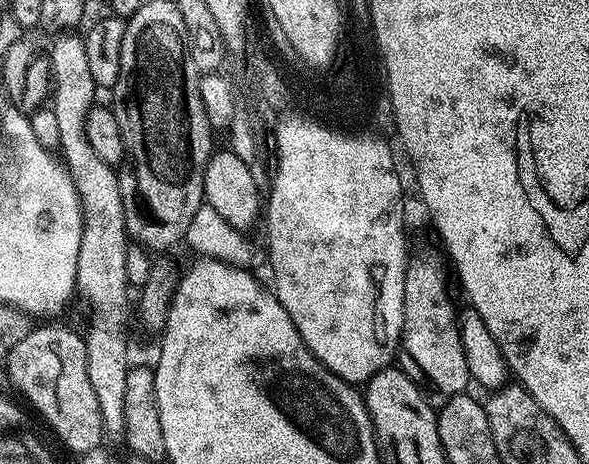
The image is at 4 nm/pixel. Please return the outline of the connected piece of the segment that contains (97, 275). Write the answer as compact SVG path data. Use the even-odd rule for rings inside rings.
M66 31L54 41L54 46L49 46L48 56L50 59L50 80L52 82L52 108L56 115L56 123L60 130L58 149L61 160L66 170L70 173L72 183L78 192L78 198L82 204L82 238L80 239L80 251L76 255L76 283L74 284L77 296L82 296L86 309L90 312L90 322L84 328L84 340L86 343L86 358L88 359L88 380L92 382L92 391L96 394L96 403L100 403L100 415L102 416L102 431L107 438L110 437L118 443L125 442L124 431L124 390L128 379L128 371L132 368L130 353L126 350L126 324L132 321L132 301L130 305L131 286L126 283L126 251L128 238L126 236L126 224L124 223L124 203L122 192L118 186L120 177L115 166L104 163L86 138L84 123L88 111L94 108L93 91L95 88L92 79L92 71L88 68L88 51L86 42L77 32Z

